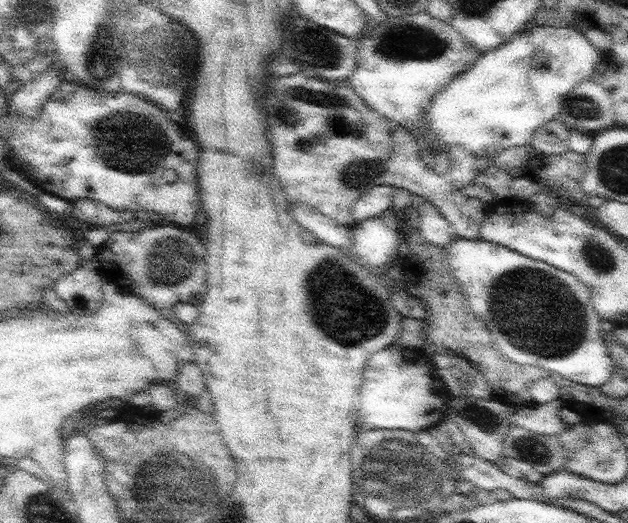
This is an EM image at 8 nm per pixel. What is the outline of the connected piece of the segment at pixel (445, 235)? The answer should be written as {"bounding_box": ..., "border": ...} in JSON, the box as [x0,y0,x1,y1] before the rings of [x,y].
{"bounding_box":[417,200,459,248],"border":[[[425,200],[417,211],[420,215],[420,232],[430,244],[447,248],[459,238],[454,227],[430,201]]]}

